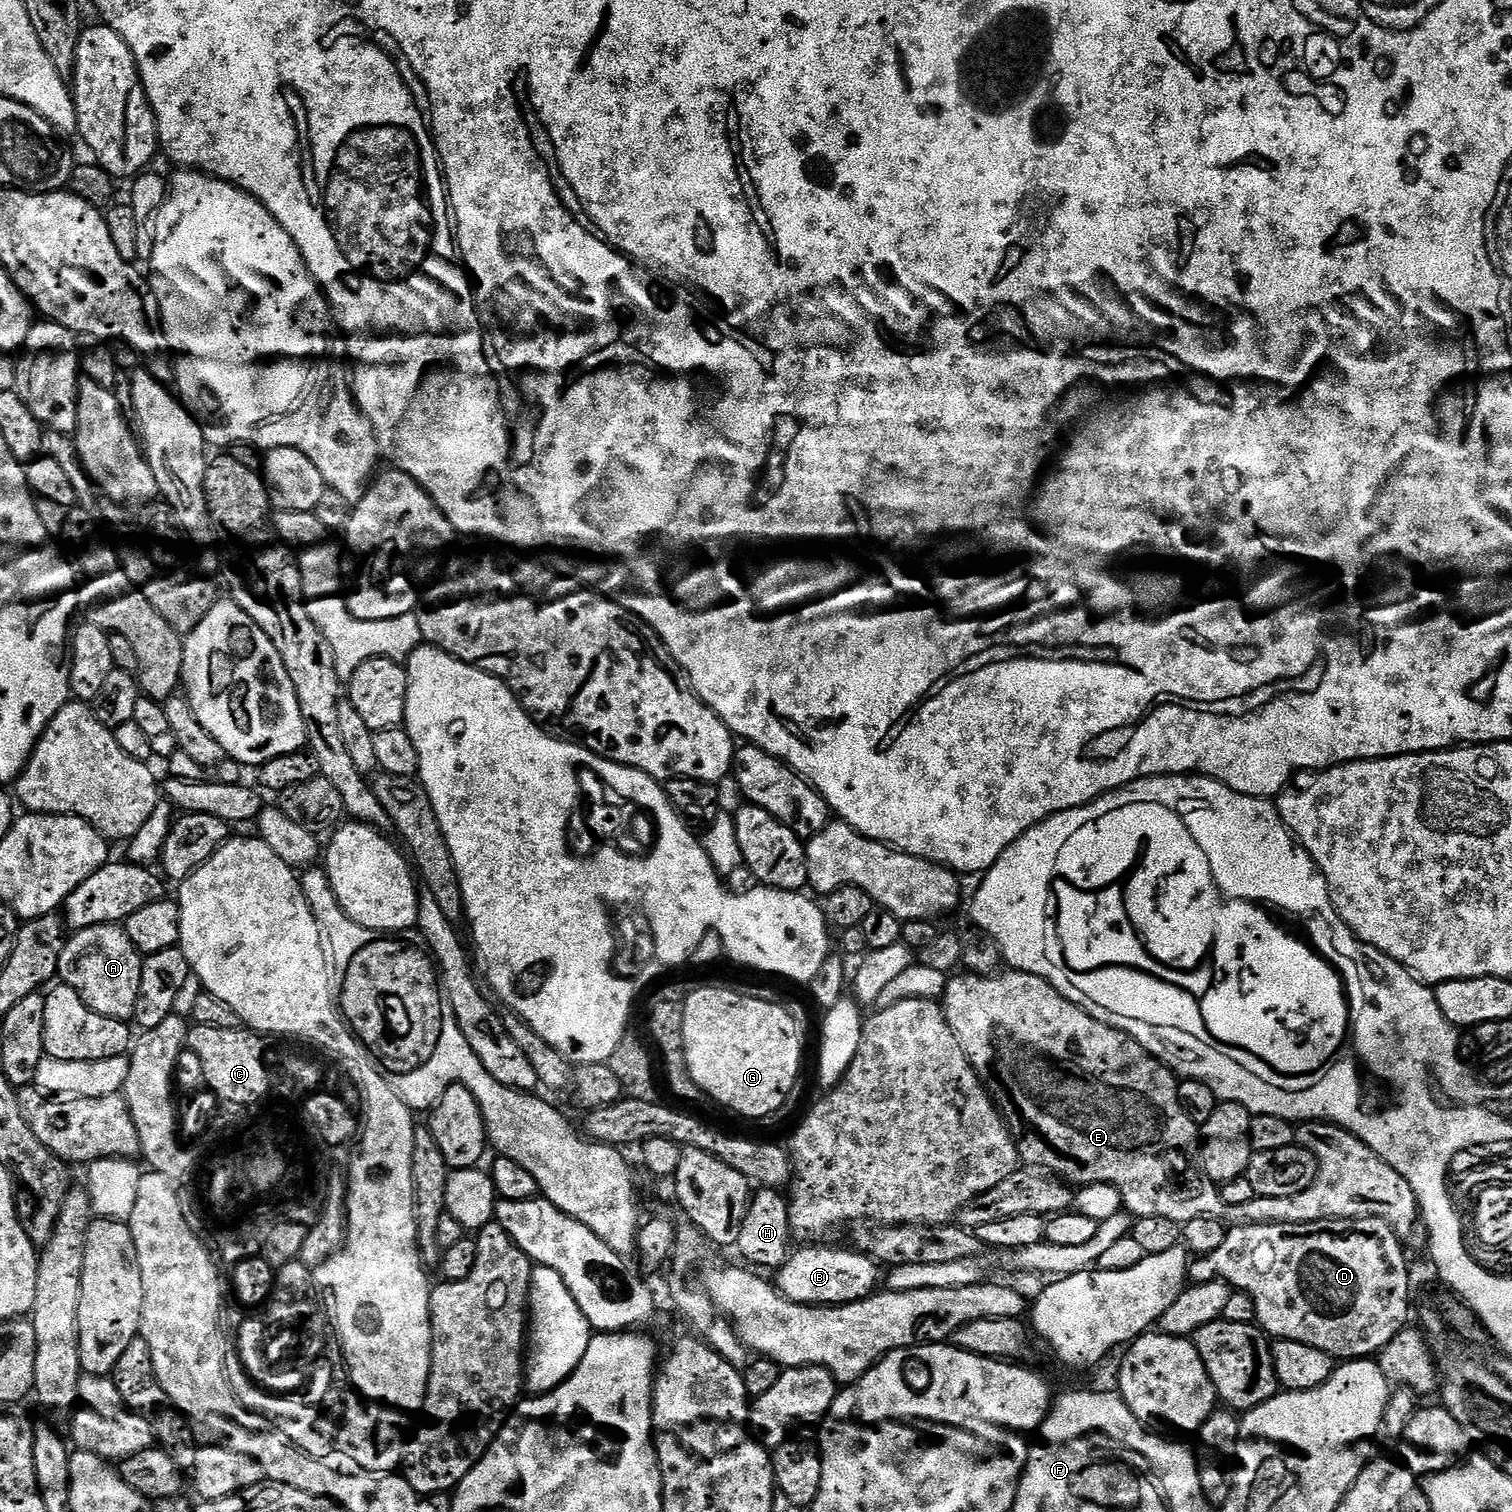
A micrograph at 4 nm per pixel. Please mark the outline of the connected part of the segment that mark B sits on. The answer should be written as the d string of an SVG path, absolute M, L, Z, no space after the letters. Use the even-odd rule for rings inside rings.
M824 1246L797 1247L789 1252L784 1265L775 1269L775 1286L790 1302L817 1306L853 1304L859 1300L865 1300L881 1287L881 1265L863 1252L857 1252L848 1246L845 1248L820 1247Z

